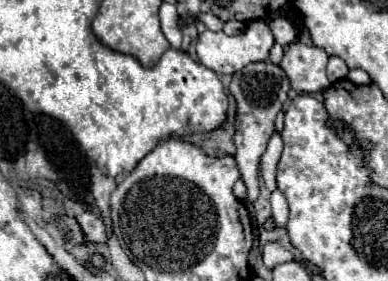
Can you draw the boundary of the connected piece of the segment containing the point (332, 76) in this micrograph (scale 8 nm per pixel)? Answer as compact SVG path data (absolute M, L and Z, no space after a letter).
M329 57L329 65L327 65L327 77L331 83L335 83L337 79L345 79L349 73L349 67L345 65L345 61L341 57Z

